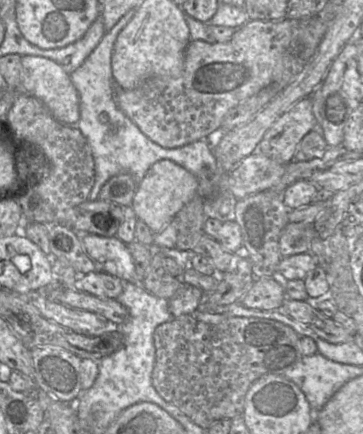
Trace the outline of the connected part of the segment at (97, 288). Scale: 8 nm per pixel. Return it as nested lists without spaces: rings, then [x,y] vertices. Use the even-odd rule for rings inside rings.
[[[103,271],[75,273],[74,288],[99,298],[116,299],[123,291],[123,282]]]

